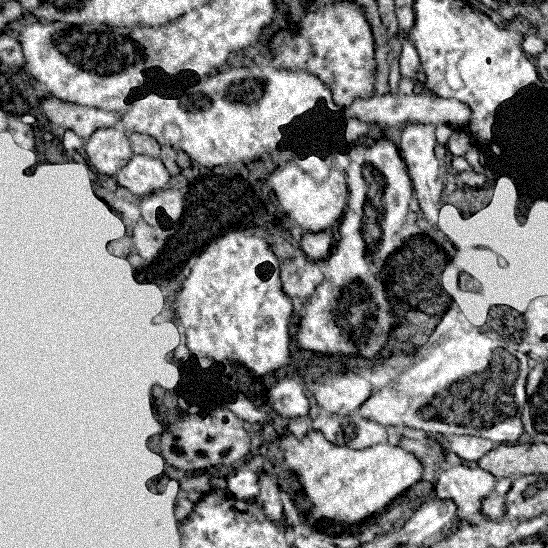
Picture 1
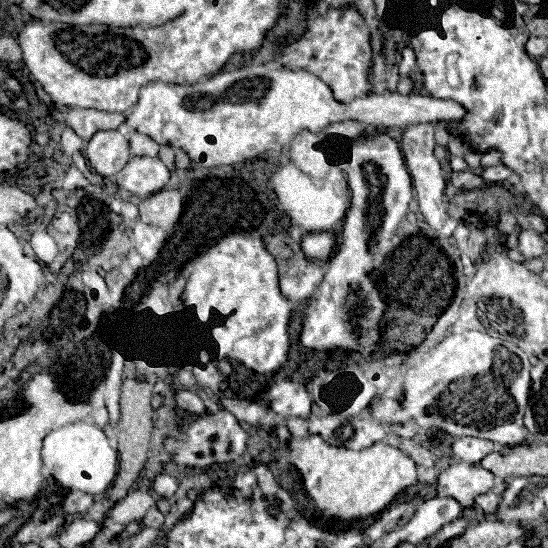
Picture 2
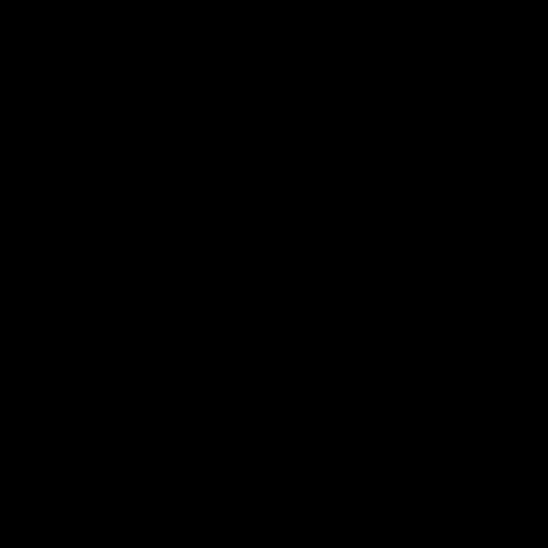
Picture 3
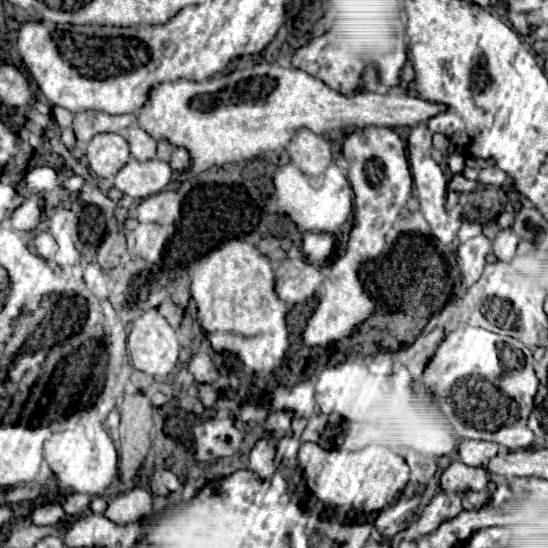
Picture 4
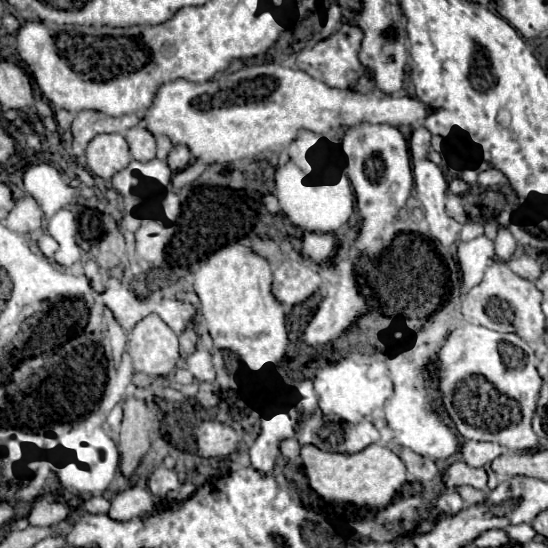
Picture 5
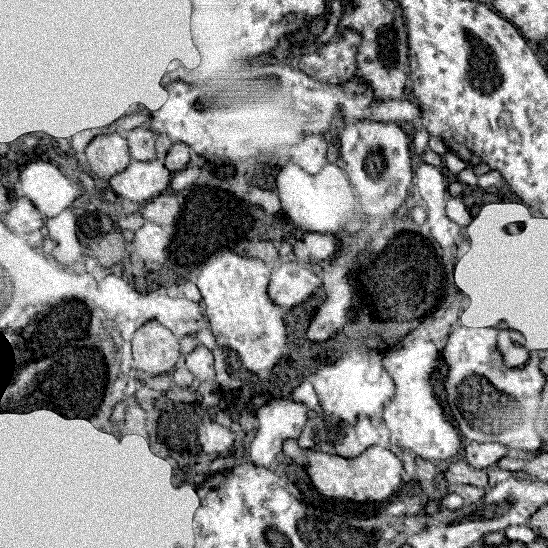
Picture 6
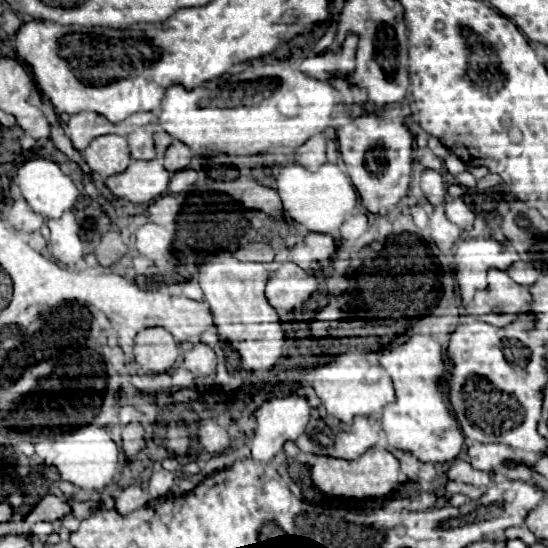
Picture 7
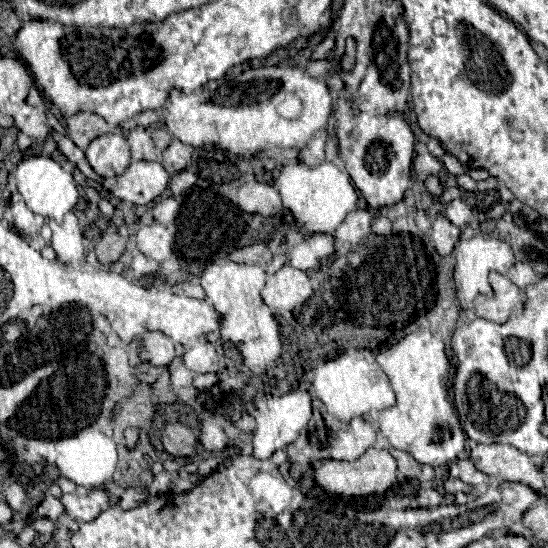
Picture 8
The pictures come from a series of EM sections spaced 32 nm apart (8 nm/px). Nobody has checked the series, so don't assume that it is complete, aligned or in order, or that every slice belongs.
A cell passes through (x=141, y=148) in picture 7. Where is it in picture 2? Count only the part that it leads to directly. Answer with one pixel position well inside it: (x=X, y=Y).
(x=141, y=145)

